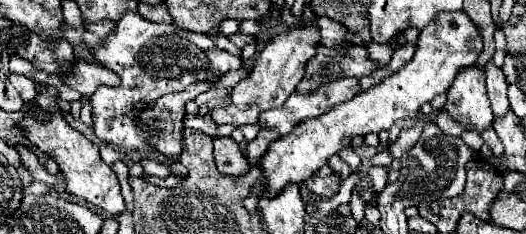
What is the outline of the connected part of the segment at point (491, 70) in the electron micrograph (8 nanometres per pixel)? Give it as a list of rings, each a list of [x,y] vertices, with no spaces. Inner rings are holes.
[[[494,63],[488,65],[486,69],[486,87],[488,87],[488,97],[492,103],[492,111],[498,119],[502,119],[510,105],[508,105],[508,97],[506,97],[506,79],[502,69],[498,69]]]

